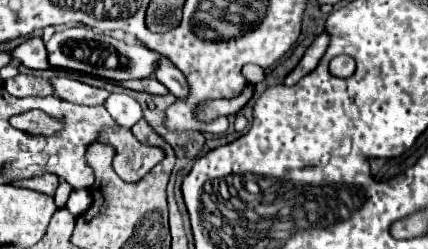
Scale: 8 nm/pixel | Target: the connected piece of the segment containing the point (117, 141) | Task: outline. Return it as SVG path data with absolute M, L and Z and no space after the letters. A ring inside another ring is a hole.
M124 128L106 130L104 142L112 144L116 148L114 170L124 181L138 182L164 158L164 152L158 146L148 146L148 144L138 142L132 136L132 132L124 130ZM138 162L142 162L142 176L140 176L140 168L136 168L136 166L140 166Z

